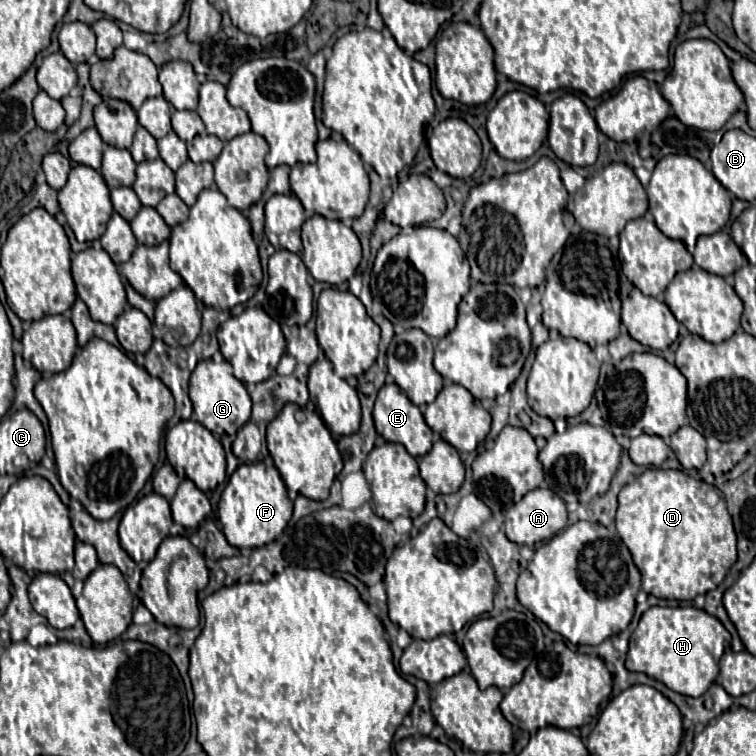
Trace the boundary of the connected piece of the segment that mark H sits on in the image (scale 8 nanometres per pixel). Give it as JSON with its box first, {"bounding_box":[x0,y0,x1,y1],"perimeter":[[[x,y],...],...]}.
{"bounding_box":[625,606,731,698],"perimeter":[[[653,606],[641,616],[637,630],[629,638],[625,668],[631,672],[643,672],[663,682],[673,692],[697,698],[707,692],[707,688],[715,682],[719,674],[719,660],[725,651],[725,637],[731,637],[730,633],[717,618],[709,616],[705,610],[699,610],[695,606],[677,606],[677,608]]]}

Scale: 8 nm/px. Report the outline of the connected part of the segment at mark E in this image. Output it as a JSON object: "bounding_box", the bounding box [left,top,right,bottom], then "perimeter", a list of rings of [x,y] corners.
{"bounding_box":[373,384,433,456],"perimeter":[[[385,384],[379,390],[379,396],[377,396],[375,408],[373,408],[373,420],[375,420],[377,432],[387,442],[403,444],[411,456],[425,456],[433,444],[433,430],[425,424],[419,408],[405,396],[405,392],[397,384]]]}

